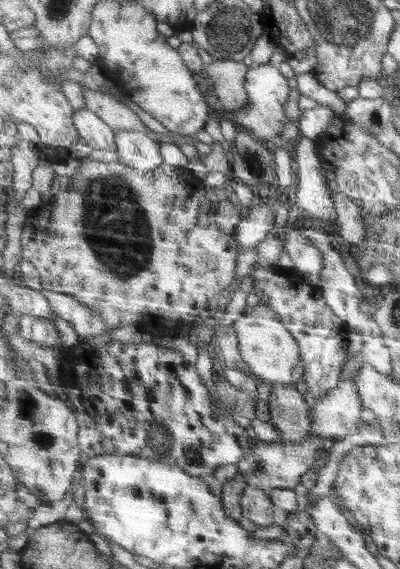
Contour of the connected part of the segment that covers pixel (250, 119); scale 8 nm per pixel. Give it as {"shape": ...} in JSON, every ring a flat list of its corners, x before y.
{"shape":[[269,63,256,67,251,66,247,78,247,89,250,95,249,105,241,111,234,112,222,110,222,106,212,107,212,116,216,118,224,114,226,118,234,122,235,126,249,130,256,138,271,145,272,140,276,140,278,136,281,137,286,132,287,112,285,106,287,106,293,91,288,79,280,72,279,66,276,67]]}

